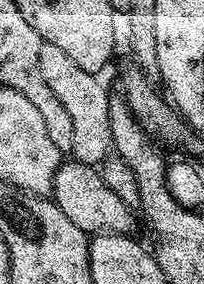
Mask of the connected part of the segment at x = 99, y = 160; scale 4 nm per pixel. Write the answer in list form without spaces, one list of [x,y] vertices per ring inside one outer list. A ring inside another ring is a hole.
[[[44,42],[41,48],[41,76],[71,117],[73,148],[69,152],[70,157],[76,162],[94,167],[108,161],[114,140],[109,114],[112,95],[103,87],[102,77],[85,72],[85,68],[77,65],[64,50],[48,42]]]

